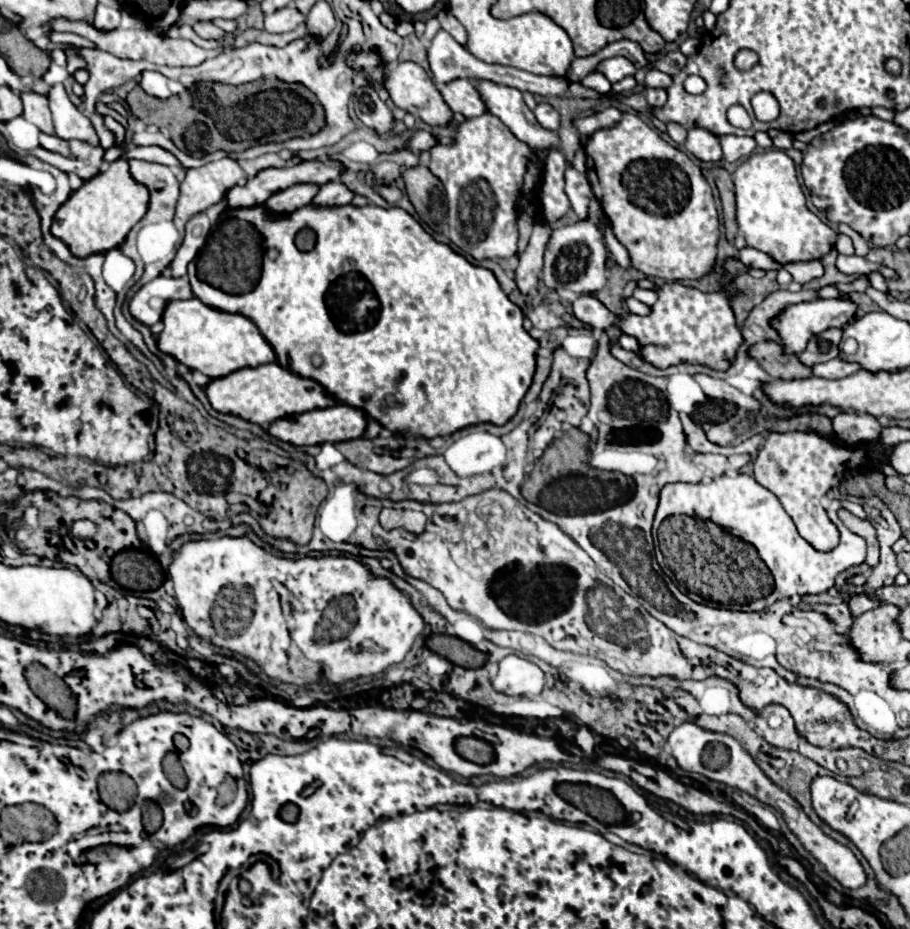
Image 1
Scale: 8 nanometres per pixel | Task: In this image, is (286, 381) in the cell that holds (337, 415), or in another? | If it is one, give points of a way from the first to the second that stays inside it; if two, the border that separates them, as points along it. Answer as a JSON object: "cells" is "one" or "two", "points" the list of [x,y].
{"cells":"two","points":[[276,422],[276,420],[286,416],[303,414],[315,409],[330,408],[330,406],[338,405],[339,403]]}

